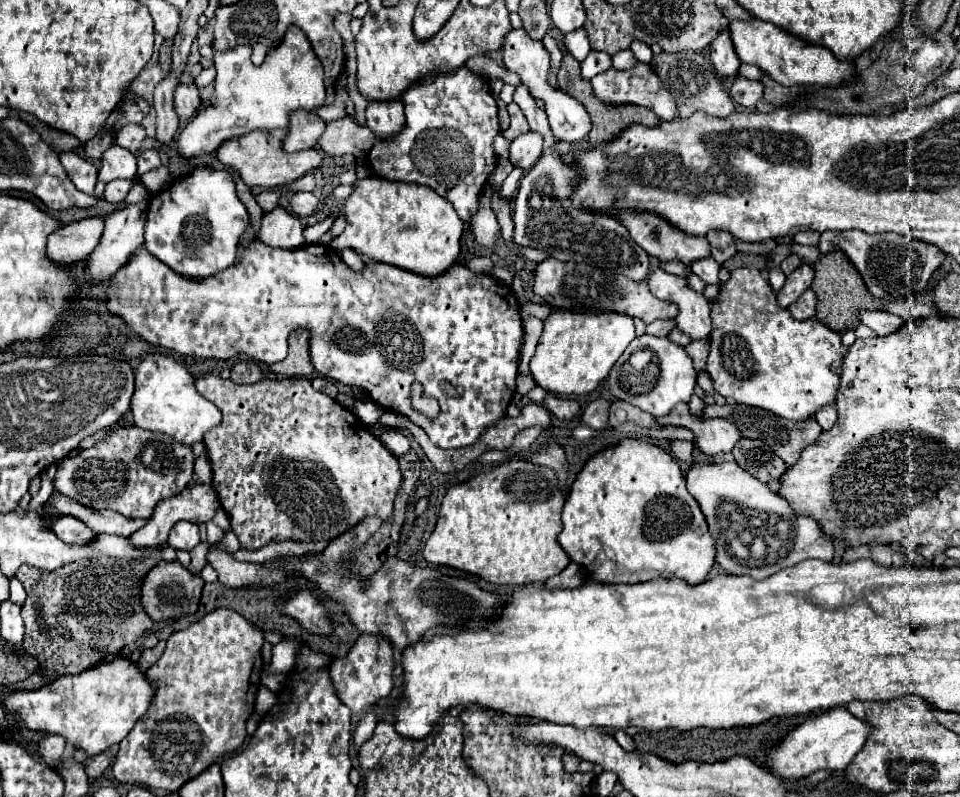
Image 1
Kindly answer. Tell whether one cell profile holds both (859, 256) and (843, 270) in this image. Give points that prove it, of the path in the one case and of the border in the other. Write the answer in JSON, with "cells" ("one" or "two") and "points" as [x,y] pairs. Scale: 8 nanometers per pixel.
{"cells":"two","points":[[823,255],[841,250],[858,269],[868,292],[876,298],[888,300]]}

